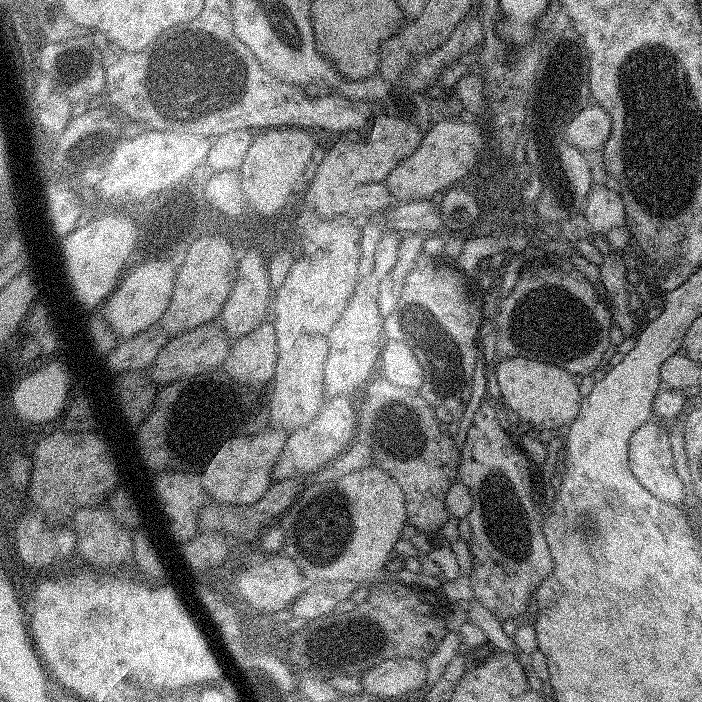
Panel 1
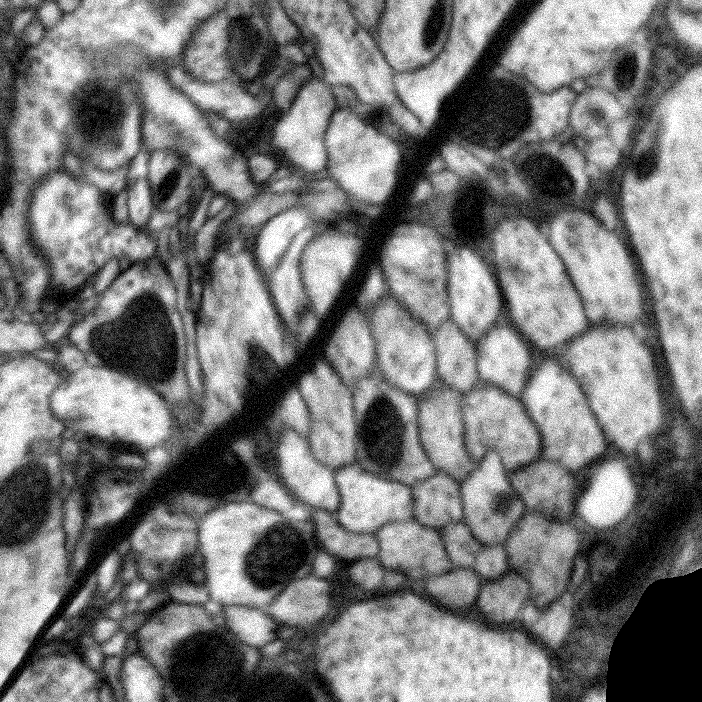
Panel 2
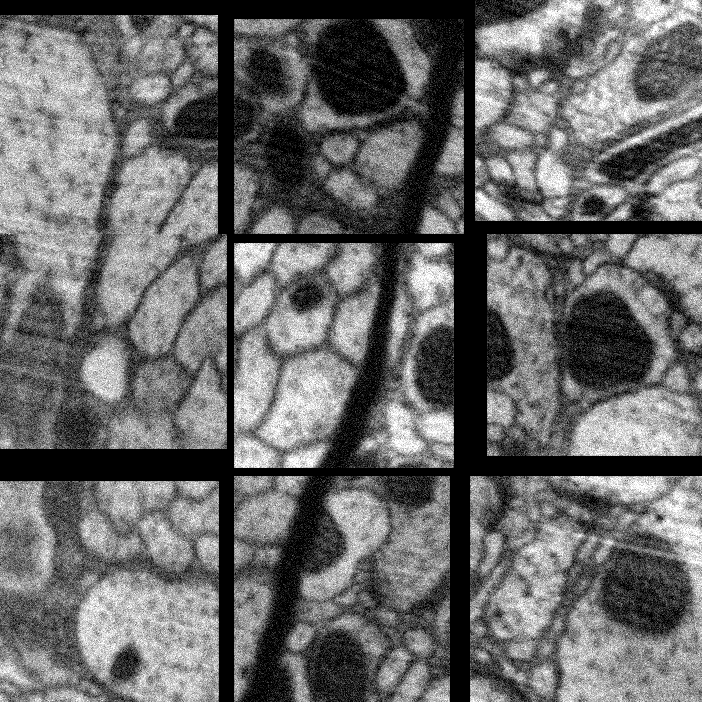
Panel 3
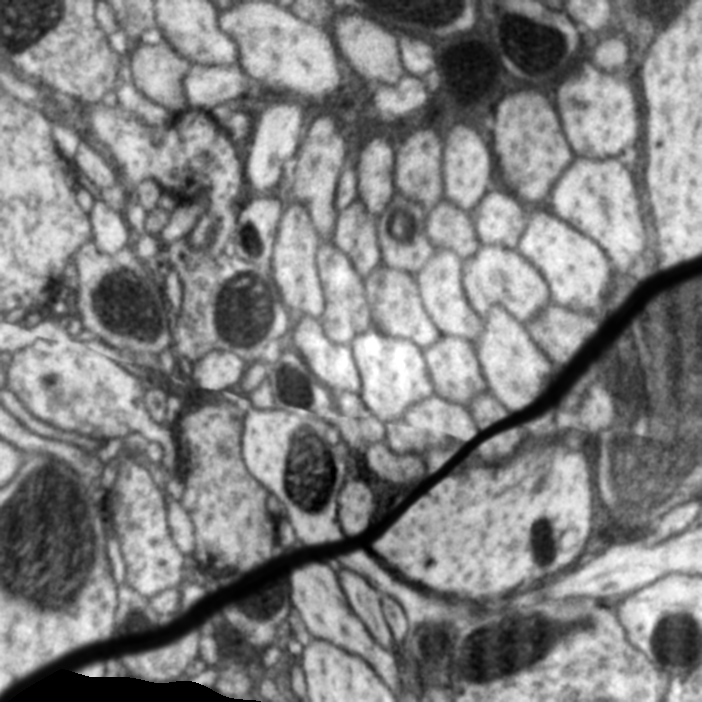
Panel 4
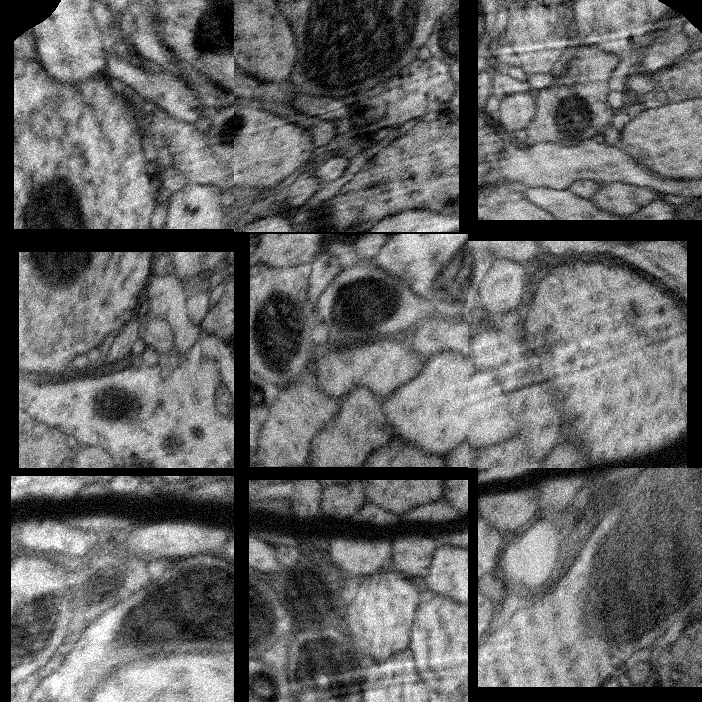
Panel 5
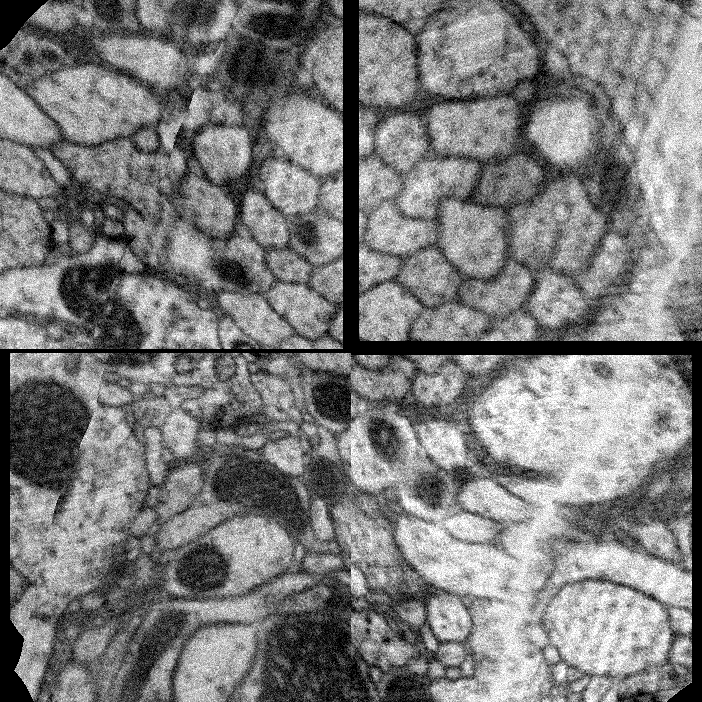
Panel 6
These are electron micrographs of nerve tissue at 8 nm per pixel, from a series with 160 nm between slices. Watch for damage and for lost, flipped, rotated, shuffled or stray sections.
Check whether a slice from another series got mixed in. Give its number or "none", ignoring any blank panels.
none

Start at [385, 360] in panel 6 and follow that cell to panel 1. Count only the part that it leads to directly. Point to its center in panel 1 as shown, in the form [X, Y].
[234, 470]

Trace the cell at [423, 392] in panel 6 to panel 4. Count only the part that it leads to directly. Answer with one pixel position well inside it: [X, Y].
[398, 471]

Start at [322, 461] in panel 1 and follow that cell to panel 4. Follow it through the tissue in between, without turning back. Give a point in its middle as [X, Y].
[334, 366]

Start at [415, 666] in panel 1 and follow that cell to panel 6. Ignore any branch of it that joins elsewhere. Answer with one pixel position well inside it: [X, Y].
[448, 619]

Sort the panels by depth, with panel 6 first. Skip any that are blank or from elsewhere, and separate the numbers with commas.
6, 5, 4, 3, 2, 1

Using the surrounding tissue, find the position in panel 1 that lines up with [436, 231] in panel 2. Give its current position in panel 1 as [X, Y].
[208, 221]

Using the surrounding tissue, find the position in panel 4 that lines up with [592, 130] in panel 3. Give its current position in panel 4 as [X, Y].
[99, 74]

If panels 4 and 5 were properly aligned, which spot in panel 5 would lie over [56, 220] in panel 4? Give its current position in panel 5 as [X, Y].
[115, 286]

